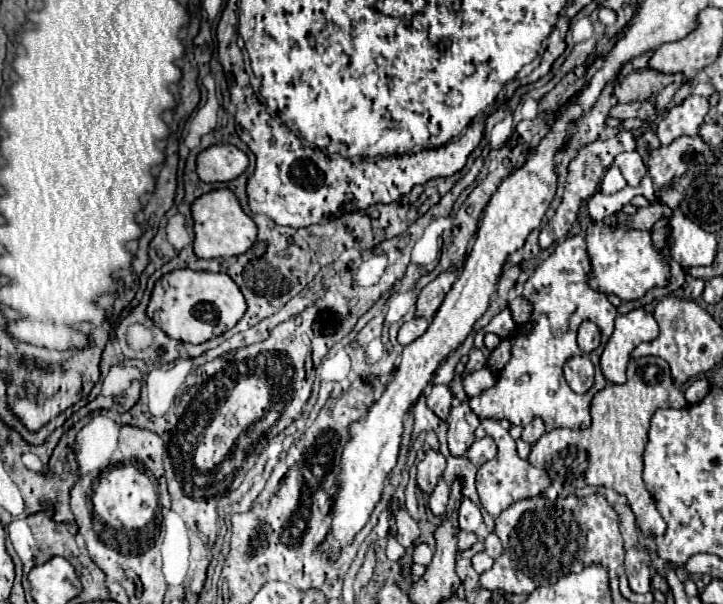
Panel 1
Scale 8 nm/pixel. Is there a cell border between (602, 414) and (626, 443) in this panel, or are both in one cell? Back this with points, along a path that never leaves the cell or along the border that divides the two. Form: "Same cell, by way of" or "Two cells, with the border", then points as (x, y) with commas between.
Same cell, by way of (611, 432)

